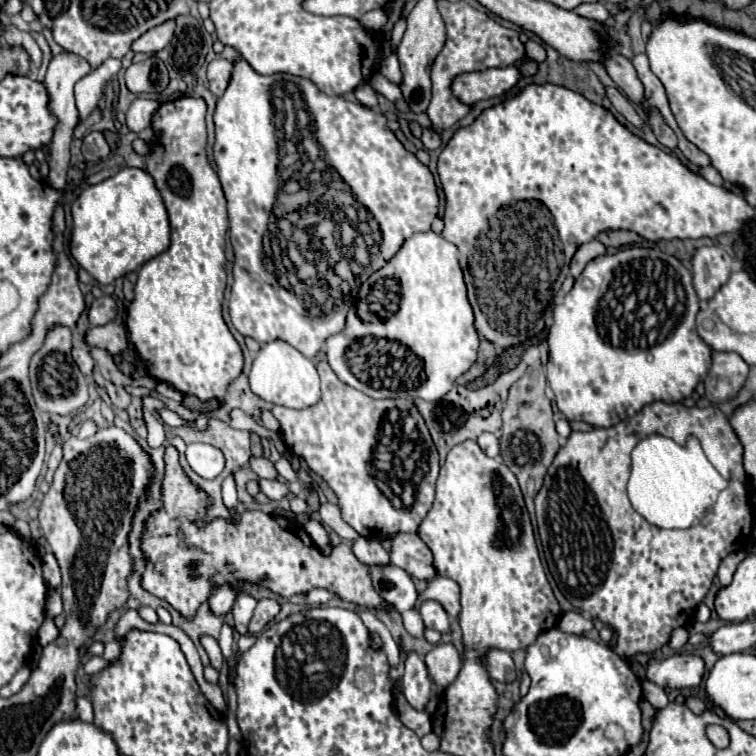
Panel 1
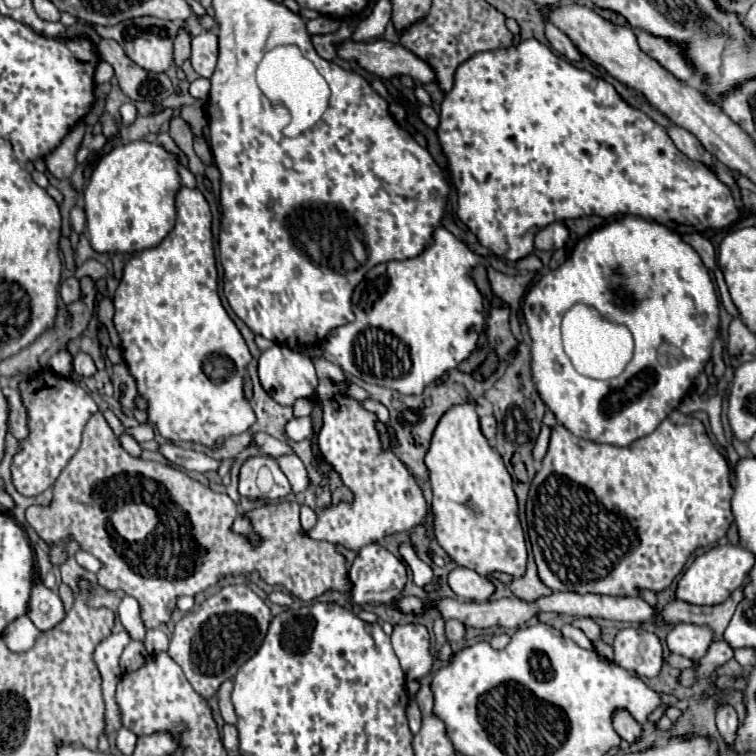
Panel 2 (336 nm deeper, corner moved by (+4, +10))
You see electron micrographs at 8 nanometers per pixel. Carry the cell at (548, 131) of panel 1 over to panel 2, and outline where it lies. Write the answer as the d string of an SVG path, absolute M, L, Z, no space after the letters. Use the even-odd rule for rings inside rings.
M536 39L520 41L518 45L508 47L508 49L478 53L476 57L464 61L464 65L460 65L460 69L456 71L452 91L446 93L446 97L442 101L440 125L438 125L436 133L440 139L442 151L448 159L450 173L452 173L452 179L454 179L454 185L458 191L458 211L456 211L458 219L478 237L482 247L490 249L496 257L500 257L504 261L516 263L516 261L532 255L534 253L534 235L548 223L578 219L578 217L586 217L586 215L598 215L598 217L634 215L634 217L642 217L646 221L656 221L672 231L678 231L680 235L702 233L706 229L726 229L738 219L738 209L736 209L734 197L730 193L730 187L724 185L710 167L706 167L700 161L690 161L682 151L678 151L674 147L672 139L668 137L666 129L660 127L658 123L654 123L642 111L626 105L618 97L618 93L614 91L614 87L610 83L556 57L546 45L542 45Z

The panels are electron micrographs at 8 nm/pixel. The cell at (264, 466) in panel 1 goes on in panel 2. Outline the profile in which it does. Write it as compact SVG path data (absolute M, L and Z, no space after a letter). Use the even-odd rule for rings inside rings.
M290 453L290 455L282 455L282 457L276 457L282 473L288 477L288 481L292 483L292 491L304 491L310 483L308 479L308 471L304 467L304 463L300 461L300 457L296 453Z

